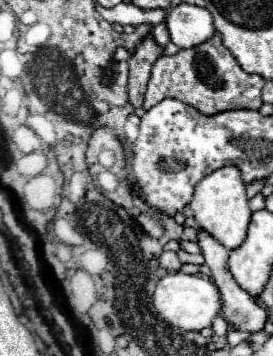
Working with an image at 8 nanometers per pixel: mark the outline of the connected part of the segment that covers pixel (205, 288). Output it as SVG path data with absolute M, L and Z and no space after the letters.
M177 271L173 275L169 273L159 279L159 283L153 291L153 305L155 305L157 313L171 325L175 325L183 331L201 331L205 327L211 327L213 317L219 315L221 297L219 297L217 285L211 279L199 277L199 275L185 275L181 271Z

